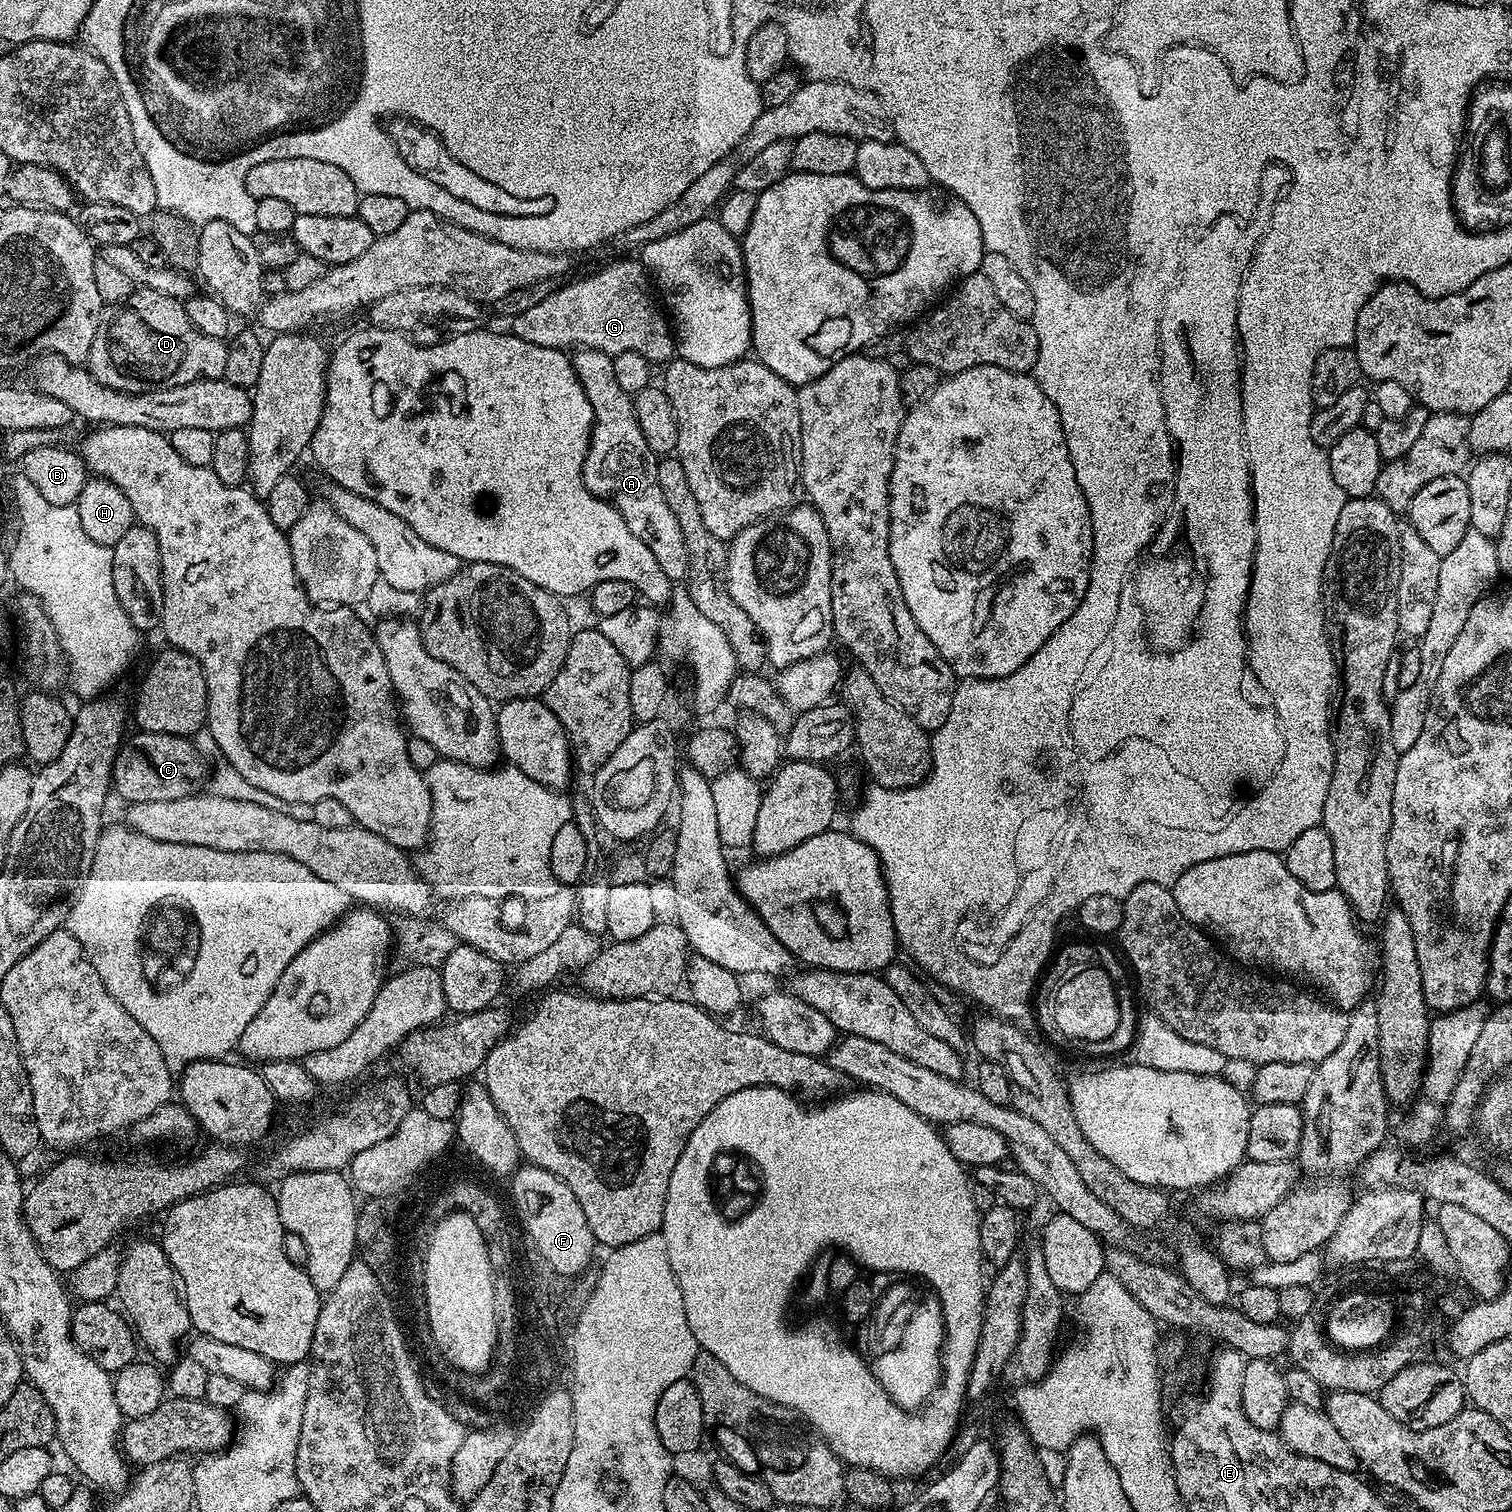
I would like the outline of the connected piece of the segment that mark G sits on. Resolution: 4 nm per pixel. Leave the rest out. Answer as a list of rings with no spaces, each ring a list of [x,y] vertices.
[[[624,258],[616,259],[614,264],[581,280],[569,279],[564,282],[569,284],[561,288],[559,285],[549,296],[542,298],[538,306],[530,306],[530,310],[511,317],[512,335],[534,342],[534,346],[561,350],[593,348],[611,357],[633,351],[642,354],[653,365],[667,365],[677,355],[669,317],[662,311],[650,277],[639,259],[620,259]]]

